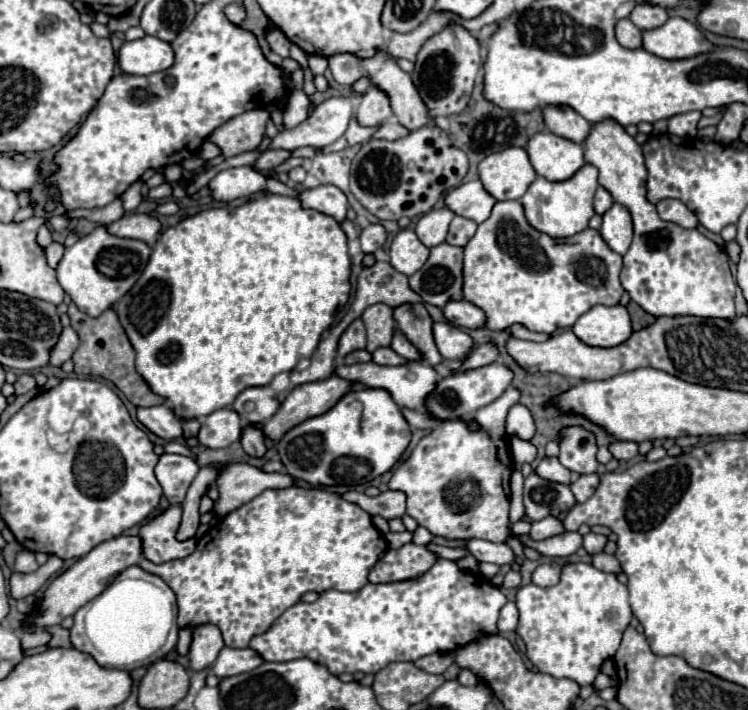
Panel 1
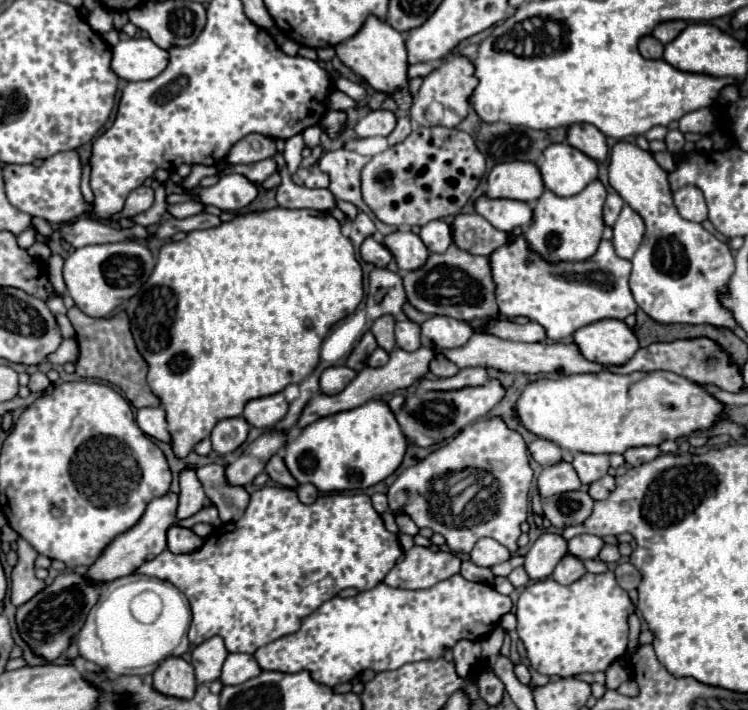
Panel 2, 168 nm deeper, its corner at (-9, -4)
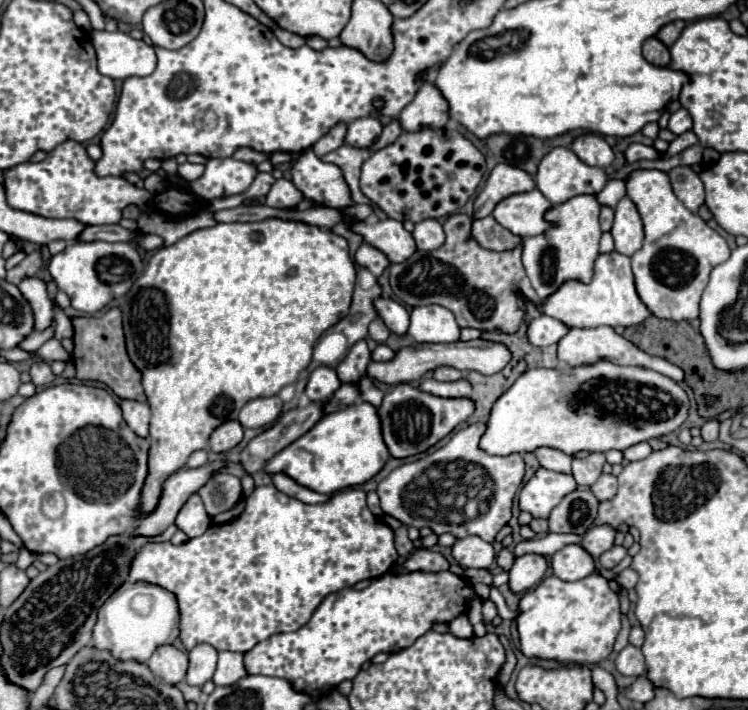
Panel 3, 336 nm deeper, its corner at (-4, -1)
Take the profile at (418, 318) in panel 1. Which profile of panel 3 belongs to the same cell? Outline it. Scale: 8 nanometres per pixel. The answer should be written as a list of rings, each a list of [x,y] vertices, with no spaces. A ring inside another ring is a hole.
[[[438,367],[438,369],[434,369],[432,375],[434,375],[436,381],[458,381],[458,379],[464,377],[462,371],[452,369],[452,367]]]

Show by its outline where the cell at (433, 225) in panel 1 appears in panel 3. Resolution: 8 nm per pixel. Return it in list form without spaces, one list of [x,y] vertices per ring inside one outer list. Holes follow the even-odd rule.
[[[426,219],[416,223],[412,237],[418,245],[418,249],[422,251],[434,251],[444,243],[444,231],[442,231],[442,223],[436,219]]]

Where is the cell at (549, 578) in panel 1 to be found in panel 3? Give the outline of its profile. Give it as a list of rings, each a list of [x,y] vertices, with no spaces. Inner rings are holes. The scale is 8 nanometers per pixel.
[[[568,545],[552,555],[552,571],[562,581],[578,581],[592,575],[596,563],[582,545]]]

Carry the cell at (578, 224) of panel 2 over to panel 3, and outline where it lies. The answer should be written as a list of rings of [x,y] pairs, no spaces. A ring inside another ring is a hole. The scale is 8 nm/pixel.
[[[578,195],[548,211],[546,219],[552,221],[556,227],[548,229],[538,237],[524,239],[522,263],[540,301],[546,301],[546,297],[556,293],[558,285],[566,281],[582,281],[582,283],[592,281],[594,261],[598,257],[598,243],[602,235],[598,215],[600,215],[600,203],[596,201],[596,197]]]

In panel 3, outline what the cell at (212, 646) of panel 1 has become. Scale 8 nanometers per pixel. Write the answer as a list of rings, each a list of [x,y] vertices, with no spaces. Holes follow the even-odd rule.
[[[206,643],[196,645],[190,651],[190,667],[186,673],[186,683],[202,687],[206,681],[210,681],[216,671],[216,657],[218,657],[218,653],[214,647],[210,647]]]

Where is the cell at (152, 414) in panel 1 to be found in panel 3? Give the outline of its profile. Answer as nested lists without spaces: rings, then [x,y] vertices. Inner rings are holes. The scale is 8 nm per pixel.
[[[124,399],[120,403],[122,409],[122,417],[128,423],[128,427],[140,435],[140,437],[148,437],[148,425],[150,425],[150,409],[146,403],[140,401],[128,401]]]

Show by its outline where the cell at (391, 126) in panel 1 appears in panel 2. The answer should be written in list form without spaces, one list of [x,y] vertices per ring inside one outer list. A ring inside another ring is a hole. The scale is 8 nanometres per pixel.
[[[401,116],[401,118],[397,120],[395,130],[393,130],[393,132],[387,136],[389,146],[395,146],[395,144],[403,142],[403,140],[405,140],[409,134],[411,134],[411,120],[409,120],[407,116]]]

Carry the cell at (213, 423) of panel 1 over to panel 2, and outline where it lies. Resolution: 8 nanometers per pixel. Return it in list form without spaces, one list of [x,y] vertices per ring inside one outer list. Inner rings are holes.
[[[241,416],[219,420],[213,428],[213,450],[217,454],[229,454],[235,452],[245,440],[247,440],[249,424]]]

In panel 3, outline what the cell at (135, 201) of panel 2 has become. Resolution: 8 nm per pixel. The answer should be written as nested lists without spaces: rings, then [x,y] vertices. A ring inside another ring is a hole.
[[[64,141],[54,147],[44,161],[22,163],[8,171],[6,175],[6,199],[8,205],[26,213],[34,213],[50,219],[76,219],[82,225],[104,225],[118,223],[122,209],[126,205],[138,205],[148,209],[152,195],[146,189],[136,189],[122,177],[98,177],[94,173],[94,161],[88,157],[84,145],[76,141]]]

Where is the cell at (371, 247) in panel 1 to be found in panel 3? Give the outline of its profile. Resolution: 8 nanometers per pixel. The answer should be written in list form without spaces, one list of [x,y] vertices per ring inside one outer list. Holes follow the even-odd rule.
[[[362,243],[360,245],[360,249],[356,251],[356,257],[354,259],[356,259],[358,265],[366,267],[368,271],[372,271],[376,277],[380,277],[384,273],[384,269],[390,265],[388,257],[382,251],[378,251],[376,247],[368,245],[368,243]]]

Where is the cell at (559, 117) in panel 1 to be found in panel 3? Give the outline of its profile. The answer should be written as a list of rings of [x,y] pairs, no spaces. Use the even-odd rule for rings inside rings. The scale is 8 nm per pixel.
[[[586,133],[580,135],[574,143],[572,143],[572,151],[586,163],[586,165],[594,165],[594,167],[608,167],[614,161],[614,151],[612,147],[606,143],[604,137],[594,135],[594,133]]]

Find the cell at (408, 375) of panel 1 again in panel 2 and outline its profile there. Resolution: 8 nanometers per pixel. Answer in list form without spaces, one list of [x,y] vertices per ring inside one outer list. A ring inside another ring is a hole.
[[[331,366],[321,374],[321,390],[325,394],[341,392],[355,378],[355,370],[349,366]]]

